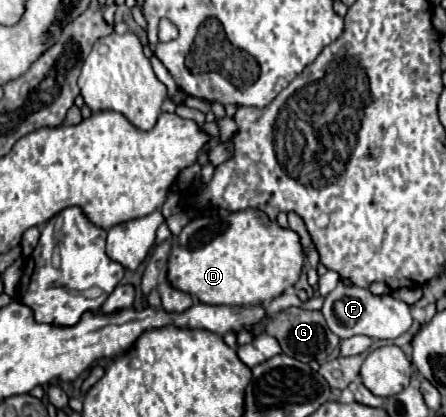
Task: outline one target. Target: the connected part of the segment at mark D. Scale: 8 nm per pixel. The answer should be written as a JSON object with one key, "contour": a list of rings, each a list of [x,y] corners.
{"contour":[[[238,210],[226,218],[202,216],[188,222],[172,242],[168,280],[204,304],[254,306],[268,304],[294,286],[302,266],[304,248],[294,230],[280,228],[262,210]]]}

